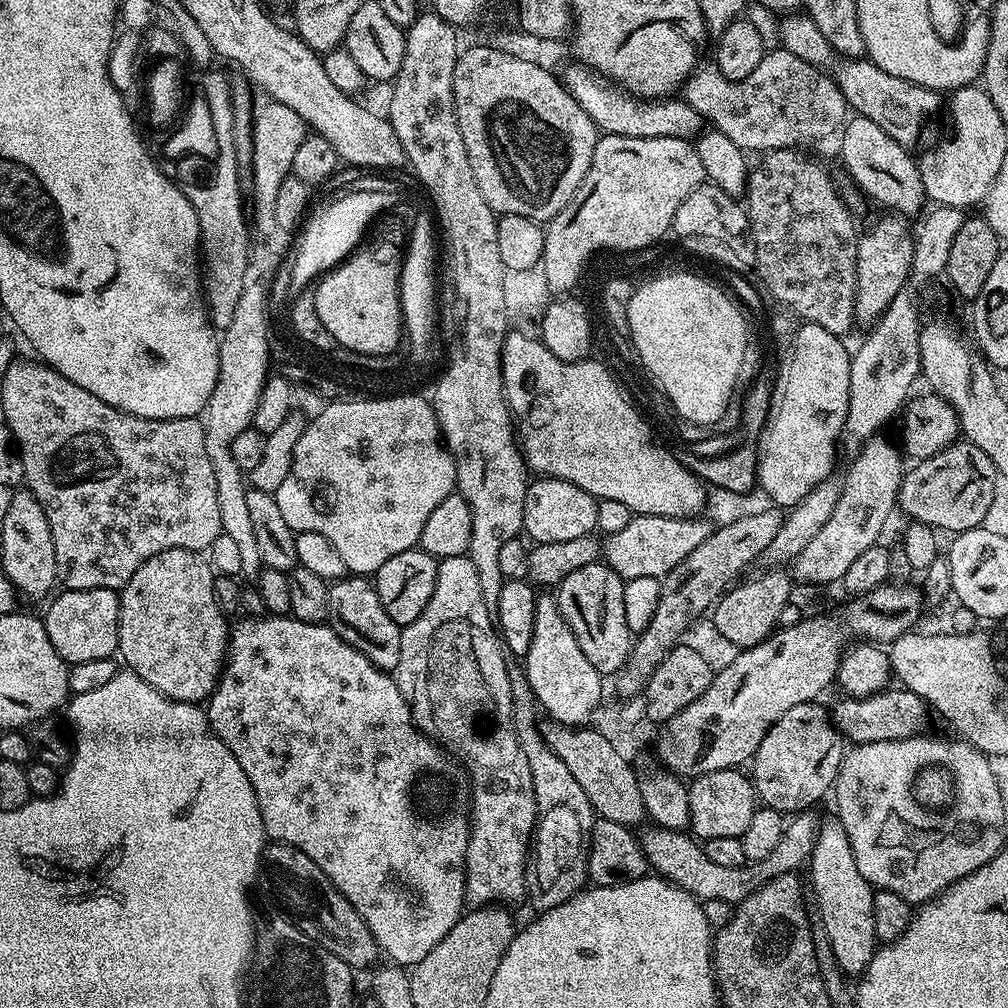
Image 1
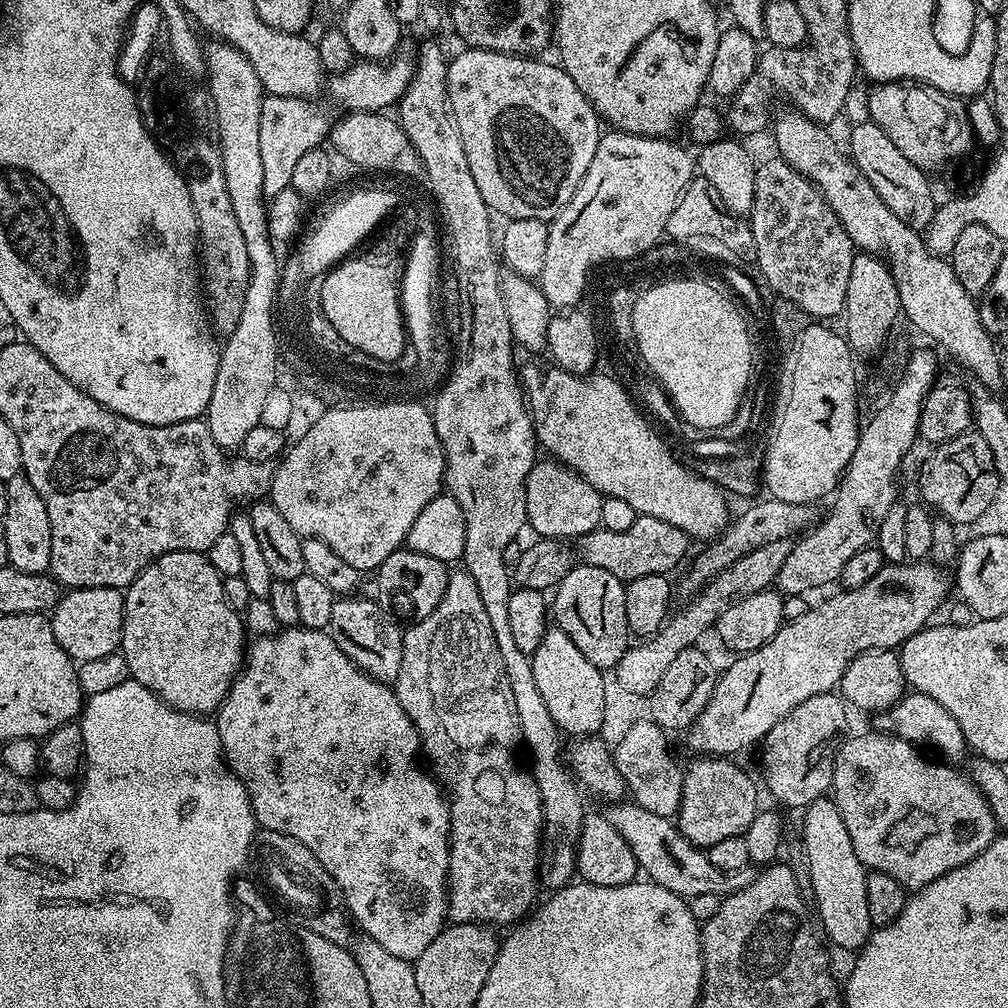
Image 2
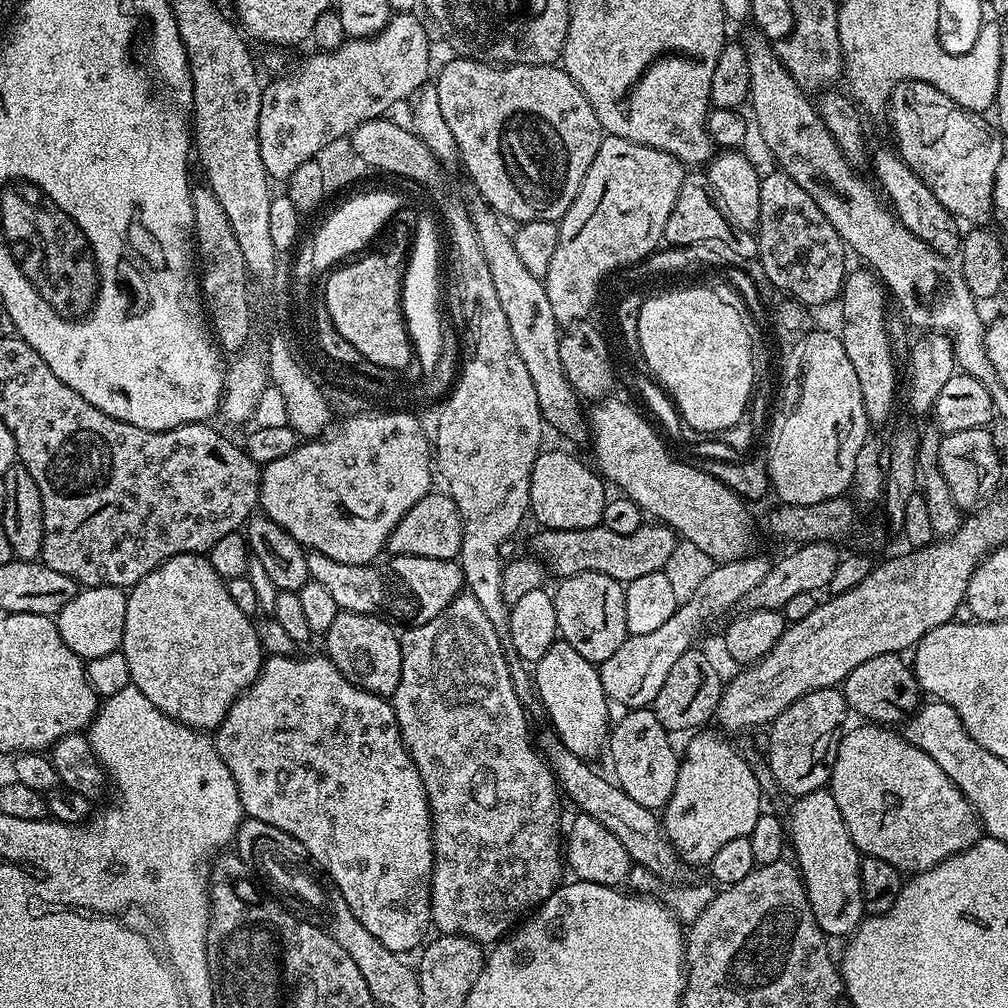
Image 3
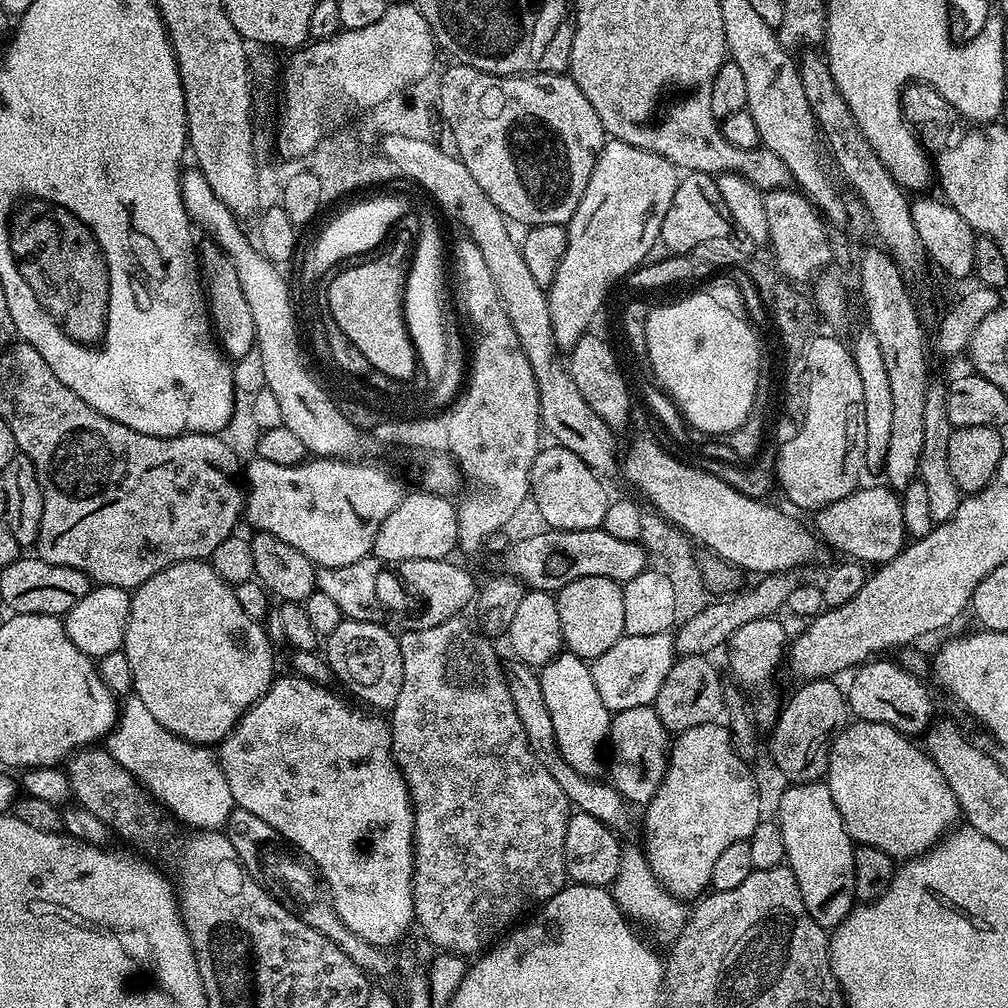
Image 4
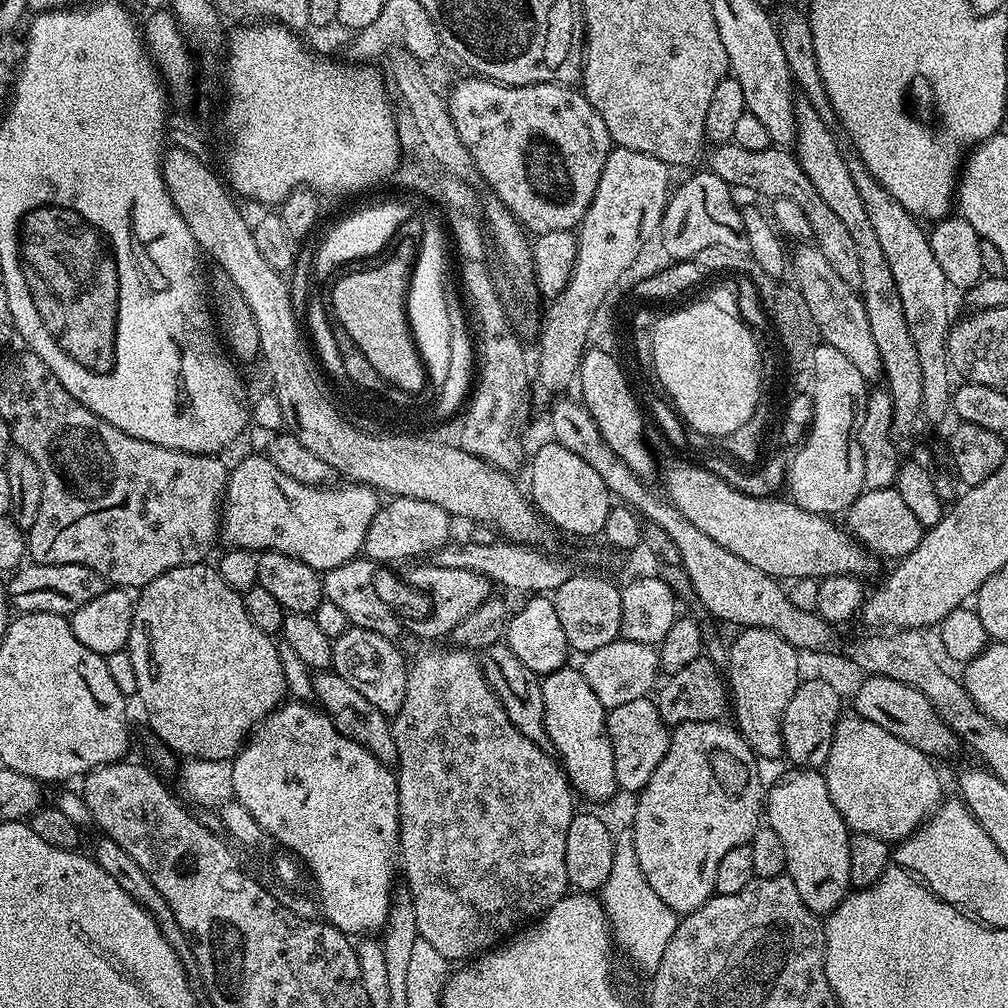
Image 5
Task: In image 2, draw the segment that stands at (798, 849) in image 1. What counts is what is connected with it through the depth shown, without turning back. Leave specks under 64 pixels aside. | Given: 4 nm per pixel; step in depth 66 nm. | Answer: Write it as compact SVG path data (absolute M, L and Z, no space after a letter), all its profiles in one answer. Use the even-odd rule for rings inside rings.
M612 802L603 809L605 818L626 838L626 846L630 846L630 854L634 854L637 869L644 872L651 883L662 886L674 894L691 898L698 894L718 894L721 898L733 896L738 890L750 886L757 874L755 867L742 870L718 870L714 862L710 862L707 851L699 848L690 838L682 834L679 823L675 819L662 814L650 814L650 810L642 810L634 802Z

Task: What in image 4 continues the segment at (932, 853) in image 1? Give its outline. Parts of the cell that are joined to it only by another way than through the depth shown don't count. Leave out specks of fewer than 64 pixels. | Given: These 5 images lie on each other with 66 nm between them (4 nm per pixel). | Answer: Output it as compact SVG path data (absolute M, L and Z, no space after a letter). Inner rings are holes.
M856 720L845 726L833 740L826 773L830 798L834 798L838 814L842 814L848 837L857 845L874 846L890 854L896 862L912 860L930 851L932 845L939 844L957 823L955 820L959 821L962 816L954 798L954 790L950 790L946 778L942 778L942 770L938 770L923 747L916 745L915 748L912 744L915 743L909 737L890 726L869 720Z

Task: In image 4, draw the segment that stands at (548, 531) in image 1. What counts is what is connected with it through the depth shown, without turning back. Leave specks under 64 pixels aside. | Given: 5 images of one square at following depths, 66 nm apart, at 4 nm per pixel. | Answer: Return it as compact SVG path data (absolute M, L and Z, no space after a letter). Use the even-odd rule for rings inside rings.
M559 446L541 447L540 452L534 458L532 467L532 482L530 485L531 503L536 503L540 516L545 520L547 527L552 530L580 531L599 528L606 518L606 506L610 499L605 481L595 476L578 458L578 454L570 454Z

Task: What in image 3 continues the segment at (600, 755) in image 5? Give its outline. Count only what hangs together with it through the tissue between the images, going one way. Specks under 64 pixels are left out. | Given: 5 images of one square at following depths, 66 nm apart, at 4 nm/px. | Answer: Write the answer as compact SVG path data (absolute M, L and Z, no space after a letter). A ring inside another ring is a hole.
M557 639L556 643L550 646L550 650L546 650L546 654L542 654L542 658L535 661L534 683L539 703L542 708L544 704L545 710L548 711L547 723L556 729L566 750L586 761L591 761L592 756L598 755L599 752L601 755L608 743L610 701L602 690L599 667L582 658L582 654L574 650L574 646L570 646L565 640Z

